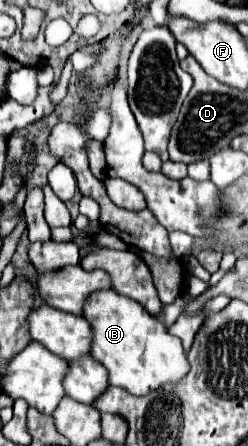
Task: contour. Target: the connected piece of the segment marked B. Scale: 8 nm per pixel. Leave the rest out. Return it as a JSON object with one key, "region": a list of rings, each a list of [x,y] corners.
{"region":[[[97,290],[87,296],[83,316],[91,324],[91,356],[109,372],[109,384],[121,386],[135,396],[143,396],[161,384],[181,380],[189,370],[185,350],[177,336],[171,336],[163,324],[141,304],[117,294],[115,290]]]}

